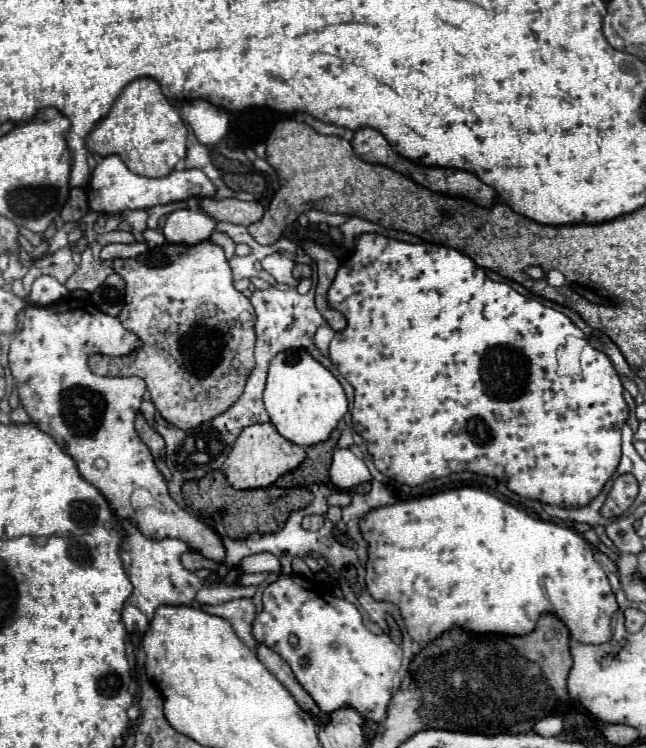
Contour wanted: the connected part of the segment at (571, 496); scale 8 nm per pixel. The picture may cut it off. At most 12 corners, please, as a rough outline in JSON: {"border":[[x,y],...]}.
{"border":[[370,233],[330,359],[382,475],[586,507],[622,381],[456,249]]}

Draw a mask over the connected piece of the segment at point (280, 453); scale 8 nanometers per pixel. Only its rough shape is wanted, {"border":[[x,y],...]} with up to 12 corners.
{"border":[[272,423],[236,439],[222,473],[236,489],[272,485],[306,451]]}

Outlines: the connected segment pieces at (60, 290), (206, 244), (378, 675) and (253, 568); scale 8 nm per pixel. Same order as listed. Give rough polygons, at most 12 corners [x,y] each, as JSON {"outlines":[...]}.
{"outlines":[[[54,277],[32,283],[30,303],[38,307],[66,299],[68,289]],[[218,245],[114,259],[136,375],[182,431],[238,401],[254,309]],[[282,575],[252,629],[320,711],[380,723],[402,649]],[[270,553],[242,561],[244,573],[280,573],[280,561]]]}

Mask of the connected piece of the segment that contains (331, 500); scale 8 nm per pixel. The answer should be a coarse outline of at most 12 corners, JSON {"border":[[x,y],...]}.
{"border":[[334,491],[328,497],[328,505],[348,507],[350,493]]}

